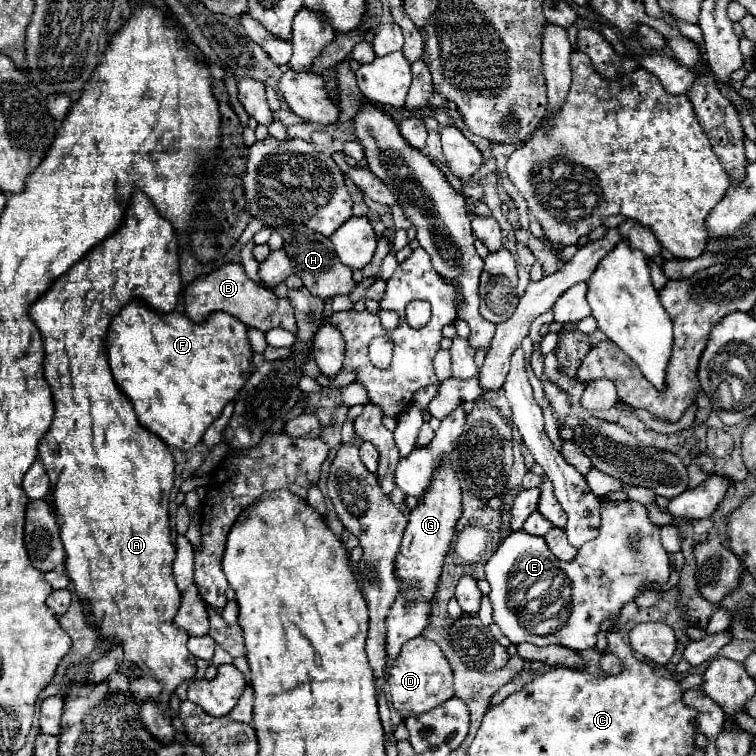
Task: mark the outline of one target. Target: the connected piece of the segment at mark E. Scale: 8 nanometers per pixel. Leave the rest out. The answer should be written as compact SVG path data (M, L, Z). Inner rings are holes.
M599 498L601 524L597 528L597 538L583 544L577 556L569 562L559 560L545 544L543 538L531 536L523 530L509 534L499 550L485 564L485 578L491 584L489 598L493 602L493 620L501 632L511 640L511 644L531 642L537 646L561 644L571 650L593 648L597 642L597 632L601 622L619 614L629 602L635 602L645 590L661 590L669 582L671 564L669 554L659 538L659 524L649 520L649 510L645 504L635 500L607 500Z

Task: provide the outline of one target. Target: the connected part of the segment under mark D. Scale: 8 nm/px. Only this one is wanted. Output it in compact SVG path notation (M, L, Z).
M417 636L411 642L403 644L403 650L395 660L395 666L389 670L387 684L393 708L399 712L401 718L405 718L411 712L429 712L435 706L449 700L453 696L453 670L449 660L443 656L441 648L433 640Z

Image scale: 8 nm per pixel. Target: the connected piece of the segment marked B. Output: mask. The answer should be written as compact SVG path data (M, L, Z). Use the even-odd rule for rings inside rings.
M235 262L223 264L223 266L215 268L213 272L195 278L183 290L183 308L185 308L185 314L195 322L201 322L211 312L223 310L223 312L229 312L235 318L243 320L249 328L257 328L261 332L267 332L271 328L283 328L283 330L297 334L297 324L295 324L295 316L293 316L293 308L291 308L289 300L275 296L273 290L251 280L245 274L243 266L235 264Z

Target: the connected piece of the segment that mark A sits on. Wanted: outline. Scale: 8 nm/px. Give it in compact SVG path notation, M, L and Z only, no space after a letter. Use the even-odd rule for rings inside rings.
M133 192L129 206L125 210L125 218L123 224L111 234L107 236L103 242L99 242L97 246L93 246L83 260L79 260L75 266L71 266L71 270L67 270L61 278L57 278L51 288L39 296L31 306L29 306L29 318L35 322L35 326L41 332L43 338L43 348L45 348L45 358L43 358L43 376L51 388L53 394L53 404L55 404L55 416L53 416L53 424L45 436L39 443L39 457L45 470L53 482L53 498L55 498L55 508L57 508L57 522L61 528L61 540L67 552L67 560L65 560L65 572L73 582L73 590L79 594L79 598L89 600L91 602L91 622L97 624L105 636L115 638L119 644L123 644L125 648L125 658L123 658L123 666L119 672L131 674L129 668L131 664L137 664L143 672L141 678L131 678L131 688L129 692L135 694L135 698L139 700L147 700L147 698L155 698L161 706L169 704L169 696L175 692L175 688L183 682L183 680L191 680L195 676L195 656L187 650L187 640L189 636L173 626L173 618L181 606L181 592L175 584L173 578L173 560L175 560L175 548L171 544L169 538L169 514L167 514L167 500L169 500L169 492L173 486L173 478L175 478L175 462L173 456L167 448L167 444L153 432L149 432L145 426L139 424L133 404L127 400L127 396L123 396L123 392L119 390L119 386L113 380L113 374L109 370L109 360L107 360L107 328L109 322L115 314L115 310L121 310L121 306L125 306L129 300L141 298L143 302L147 302L147 306L151 306L157 312L173 312L179 304L179 294L181 294L181 274L179 274L179 244L177 244L177 232L173 228L173 224L169 220L165 220L155 206L151 204L151 200L141 194L141 192Z

